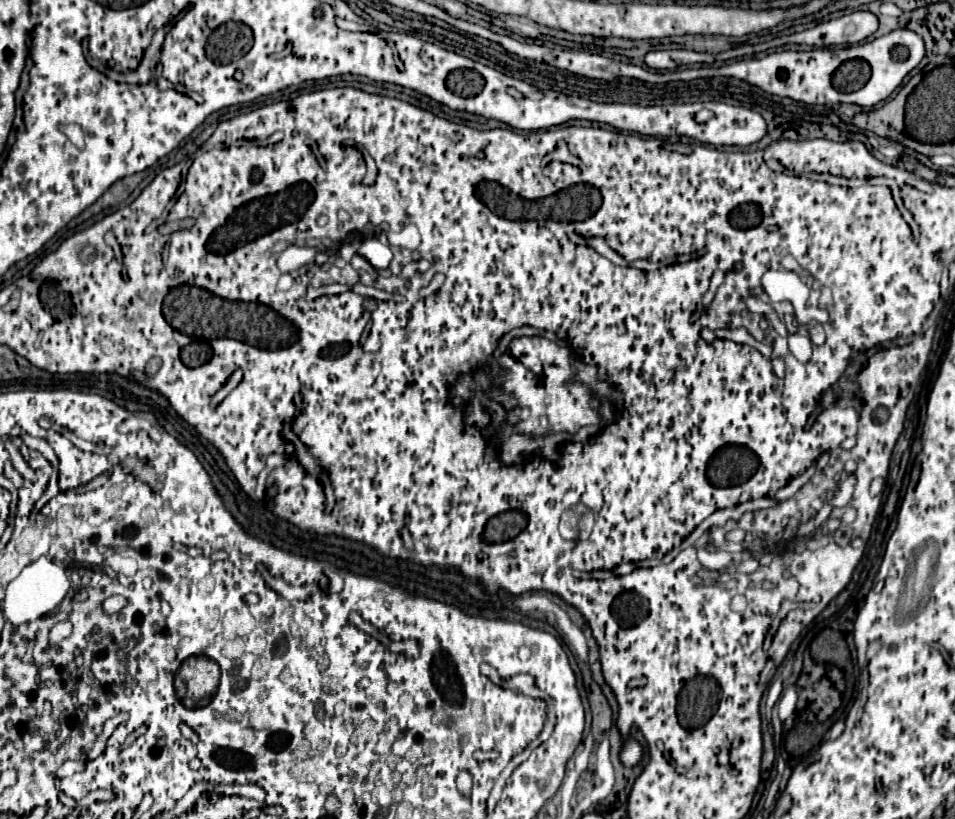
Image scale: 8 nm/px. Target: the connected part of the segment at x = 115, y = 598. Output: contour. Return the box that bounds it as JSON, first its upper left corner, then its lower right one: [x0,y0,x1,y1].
[103,595,127,614]

